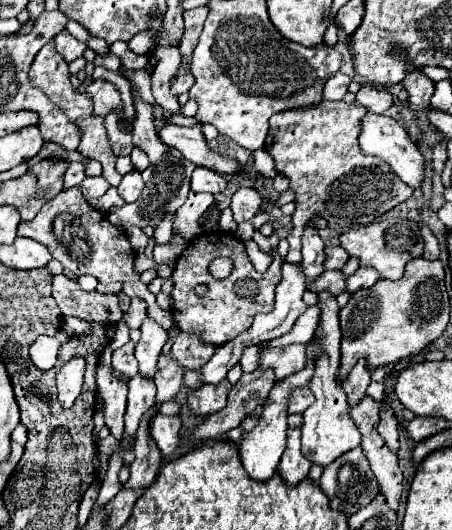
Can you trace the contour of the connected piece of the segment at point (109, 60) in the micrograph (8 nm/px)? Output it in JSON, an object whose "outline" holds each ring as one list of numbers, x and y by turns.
{"outline":[[103,54,103,56,95,56,95,60,93,60,97,66,101,64,101,66,105,66,107,70,113,70,113,72,119,72,119,66,121,66,121,60,115,56,115,54]]}

